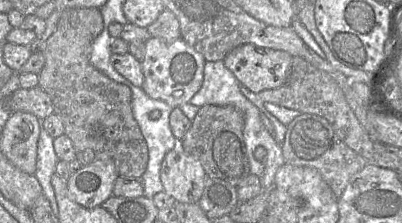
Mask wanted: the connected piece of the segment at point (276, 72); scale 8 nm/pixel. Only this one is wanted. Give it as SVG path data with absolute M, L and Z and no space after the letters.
M247 43L229 52L224 64L242 85L258 94L278 88L287 81L292 58L286 51Z

